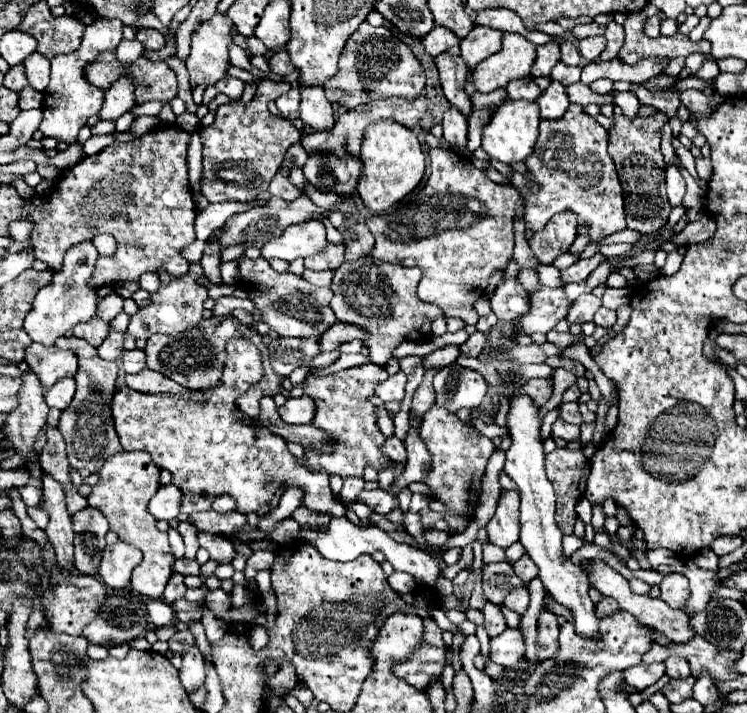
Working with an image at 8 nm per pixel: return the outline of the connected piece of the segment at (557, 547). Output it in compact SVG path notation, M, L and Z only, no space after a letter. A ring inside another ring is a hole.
M516 394L510 400L508 420L506 426L510 430L512 446L506 450L506 462L504 462L504 474L510 476L518 488L520 488L520 544L526 548L526 554L532 558L532 562L540 570L540 580L544 582L544 588L554 596L554 600L562 606L566 606L574 616L574 630L582 638L600 638L596 608L588 596L590 584L586 582L586 574L582 574L582 568L572 564L562 554L562 532L554 522L554 488L546 476L544 468L544 448L540 438L540 408L534 404L534 400L526 394Z

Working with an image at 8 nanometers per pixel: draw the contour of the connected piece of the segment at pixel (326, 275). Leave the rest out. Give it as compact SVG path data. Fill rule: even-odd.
M306 269L302 273L302 277L318 287L329 287L334 275L334 271L327 270L326 272L311 272L311 270Z

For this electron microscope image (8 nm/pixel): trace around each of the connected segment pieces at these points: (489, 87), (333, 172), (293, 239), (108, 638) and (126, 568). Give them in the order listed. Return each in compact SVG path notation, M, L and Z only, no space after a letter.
M504 34L502 50L494 56L478 62L472 68L472 84L476 92L492 92L504 88L510 80L530 74L530 66L536 58L536 46L520 34Z
M344 150L344 154L312 152L302 170L308 182L316 184L318 190L346 196L358 186L362 160L350 154L350 150Z
M320 220L288 226L278 238L272 238L262 248L262 258L282 258L286 262L296 258L308 258L326 248L326 230Z
M110 596L98 618L86 626L84 638L92 644L128 644L148 628L146 610L124 596Z
M126 542L108 544L102 552L102 562L98 566L98 574L104 578L104 584L110 588L124 588L130 582L130 574L134 566L142 560L142 552Z

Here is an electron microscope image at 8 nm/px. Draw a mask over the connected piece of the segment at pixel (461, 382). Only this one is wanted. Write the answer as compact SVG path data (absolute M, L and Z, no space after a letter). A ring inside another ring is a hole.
M446 366L434 378L436 406L444 406L450 412L460 408L476 408L486 396L486 380L482 374L470 368Z

